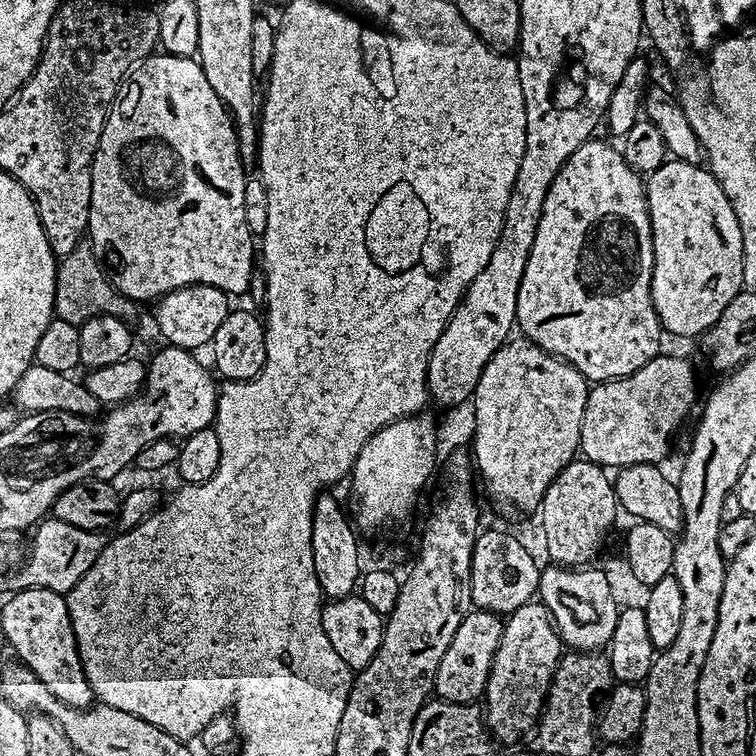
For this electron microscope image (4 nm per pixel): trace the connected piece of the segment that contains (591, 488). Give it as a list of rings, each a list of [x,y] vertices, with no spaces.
[[[583,458],[572,460],[550,482],[538,509],[544,548],[553,565],[566,568],[588,566],[600,552],[604,531],[616,520],[618,505],[614,480],[599,464]]]

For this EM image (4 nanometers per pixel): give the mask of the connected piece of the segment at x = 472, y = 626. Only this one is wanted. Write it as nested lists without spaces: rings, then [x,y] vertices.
[[[473,610],[464,616],[462,626],[458,626],[446,654],[442,654],[442,662],[438,662],[438,674],[434,678],[435,695],[446,702],[459,704],[479,701],[488,684],[494,654],[503,633],[504,620],[497,613]]]

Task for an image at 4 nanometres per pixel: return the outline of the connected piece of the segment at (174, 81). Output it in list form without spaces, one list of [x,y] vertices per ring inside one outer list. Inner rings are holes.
[[[153,54],[141,60],[127,77],[122,95],[113,103],[108,120],[102,130],[102,138],[96,147],[96,157],[92,159],[92,189],[90,190],[90,218],[87,239],[90,241],[98,262],[104,267],[108,281],[124,296],[131,300],[155,302],[167,292],[185,288],[187,284],[209,284],[229,294],[247,293],[252,287],[252,232],[248,229],[250,214],[244,209],[244,182],[246,166],[240,160],[236,141],[236,125],[223,102],[214,94],[214,86],[206,82],[199,59],[191,56],[169,56]]]

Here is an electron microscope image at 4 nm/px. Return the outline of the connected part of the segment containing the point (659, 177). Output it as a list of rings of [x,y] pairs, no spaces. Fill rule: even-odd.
[[[668,158],[647,177],[644,193],[648,199],[654,270],[652,271],[652,301],[665,333],[699,338],[715,326],[726,306],[744,288],[742,278],[742,230],[734,214],[730,198],[717,182],[716,175],[700,164]]]

